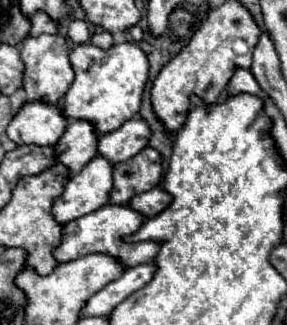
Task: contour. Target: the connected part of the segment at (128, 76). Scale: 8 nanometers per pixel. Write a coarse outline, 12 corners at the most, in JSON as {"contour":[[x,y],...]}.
{"contour":[[134,42],[70,52],[66,118],[108,134],[136,116],[148,60]]}

